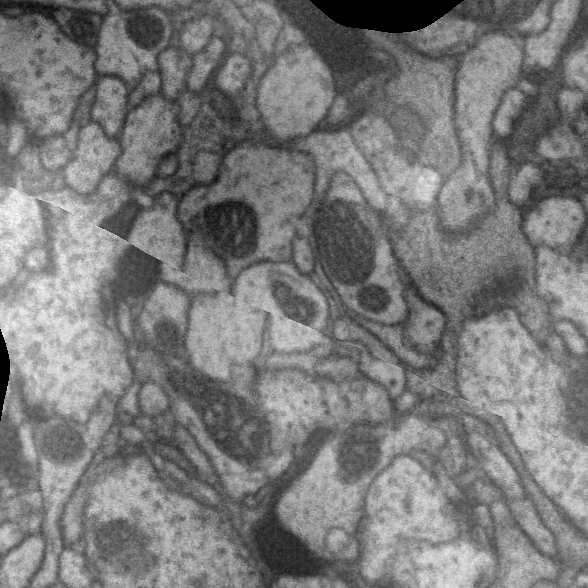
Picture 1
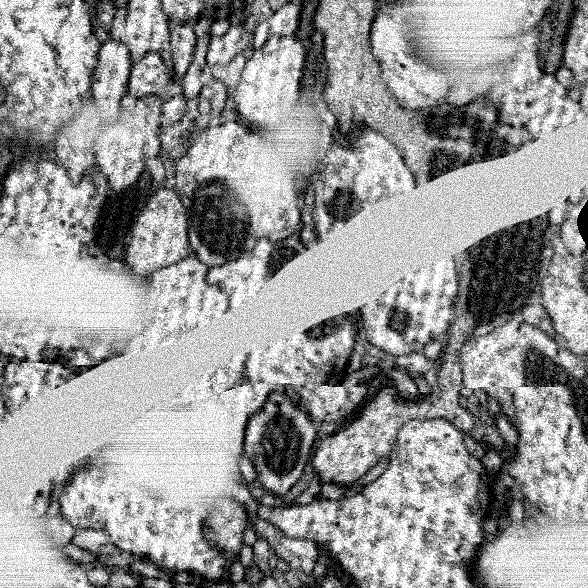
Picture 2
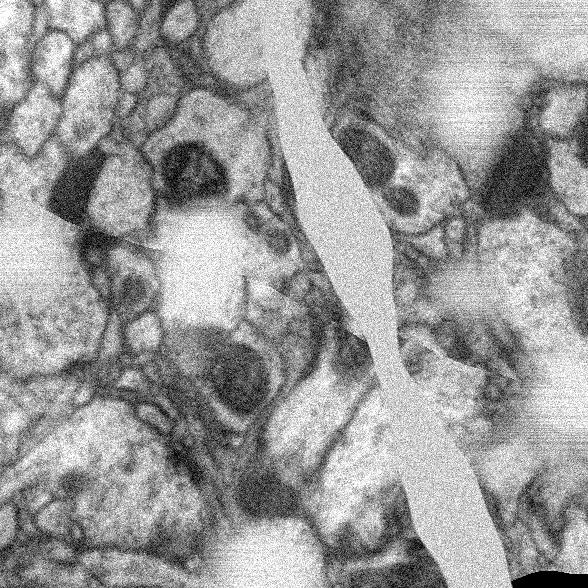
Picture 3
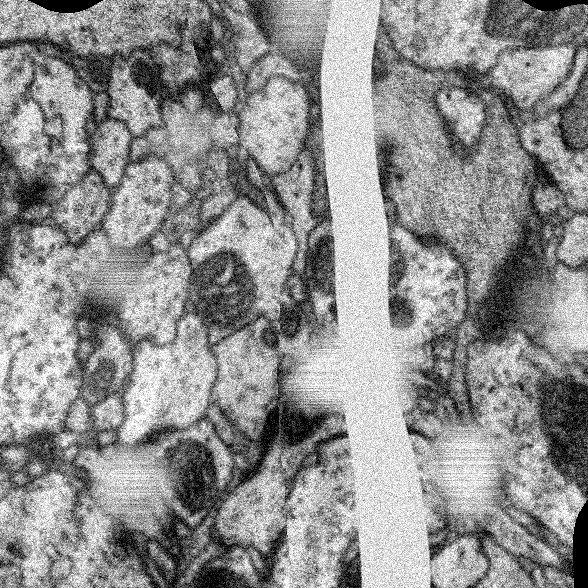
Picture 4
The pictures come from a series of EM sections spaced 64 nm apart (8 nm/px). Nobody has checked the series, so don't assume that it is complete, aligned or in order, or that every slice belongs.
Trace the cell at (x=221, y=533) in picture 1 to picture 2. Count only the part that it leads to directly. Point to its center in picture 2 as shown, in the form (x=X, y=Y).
(x=147, y=508)

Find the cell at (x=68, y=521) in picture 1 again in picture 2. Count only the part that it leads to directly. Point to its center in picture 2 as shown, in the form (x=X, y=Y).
(x=59, y=531)

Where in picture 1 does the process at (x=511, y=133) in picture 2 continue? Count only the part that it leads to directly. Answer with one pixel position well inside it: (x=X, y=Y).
(x=521, y=188)

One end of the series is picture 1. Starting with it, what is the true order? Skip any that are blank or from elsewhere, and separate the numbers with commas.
1, 3, 4, 2

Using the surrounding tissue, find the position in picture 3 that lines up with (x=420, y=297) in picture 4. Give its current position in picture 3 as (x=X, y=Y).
(x=418, y=181)

